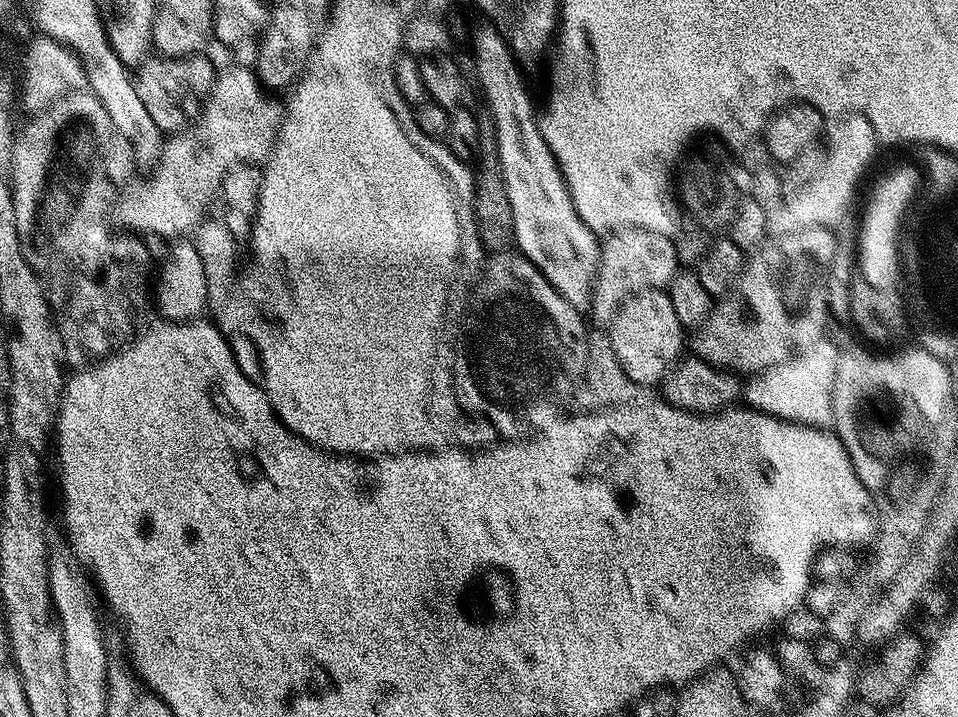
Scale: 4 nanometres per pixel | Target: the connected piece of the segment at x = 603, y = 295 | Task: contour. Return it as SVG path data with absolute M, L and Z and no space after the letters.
M626 228L603 237L600 245L600 271L592 294L590 313L596 320L611 321L621 304L637 292L667 289L676 277L678 263L673 237L645 228Z

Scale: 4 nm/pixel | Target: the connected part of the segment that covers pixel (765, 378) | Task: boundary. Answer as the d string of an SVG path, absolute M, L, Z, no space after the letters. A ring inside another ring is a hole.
M827 337L819 340L805 352L770 367L764 372L753 375L745 383L742 396L745 403L765 415L782 420L794 421L796 424L812 427L831 427L833 418L834 376L837 373L841 351Z

